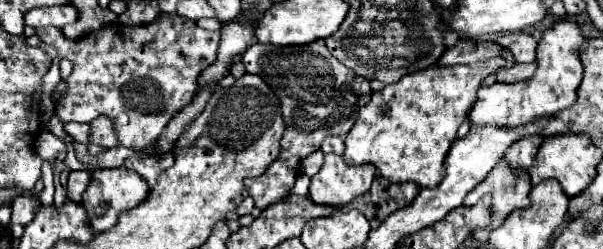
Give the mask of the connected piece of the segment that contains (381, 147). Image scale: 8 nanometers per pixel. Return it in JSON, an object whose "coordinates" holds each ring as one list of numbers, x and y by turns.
{"coordinates":[[500,56,470,66,440,68,434,64,424,72,408,74,400,82,374,92,372,100,360,108,358,120,344,140,344,162,348,166,372,164,392,184,414,182,420,188,436,186,444,178,448,146,452,146,458,128,468,118,482,80,502,66,504,58]]}

